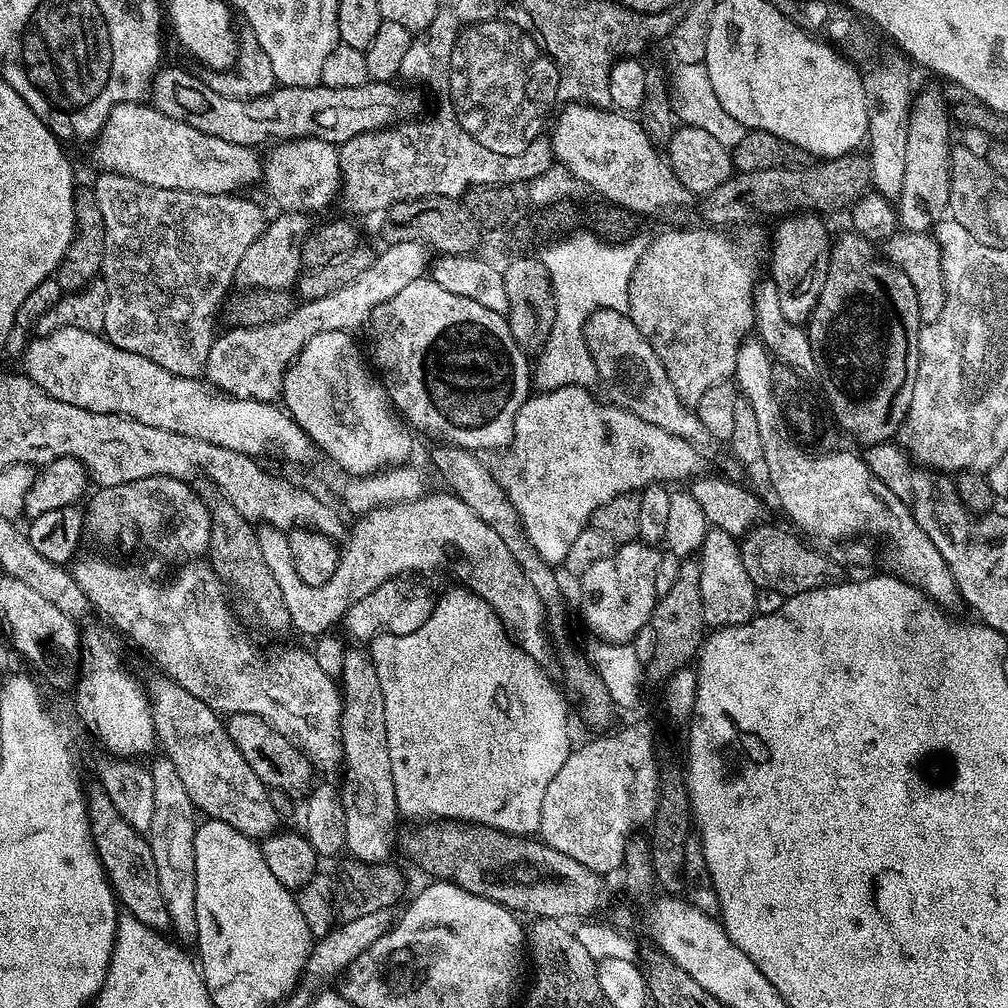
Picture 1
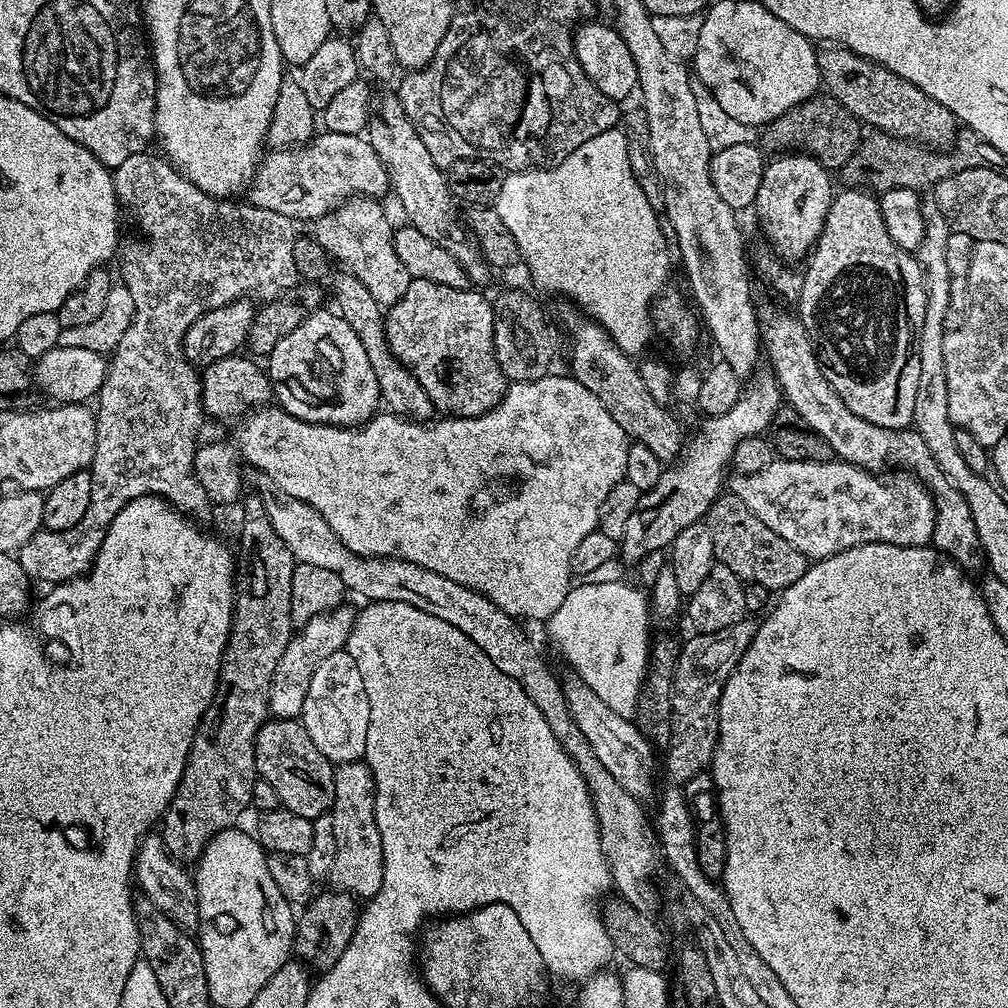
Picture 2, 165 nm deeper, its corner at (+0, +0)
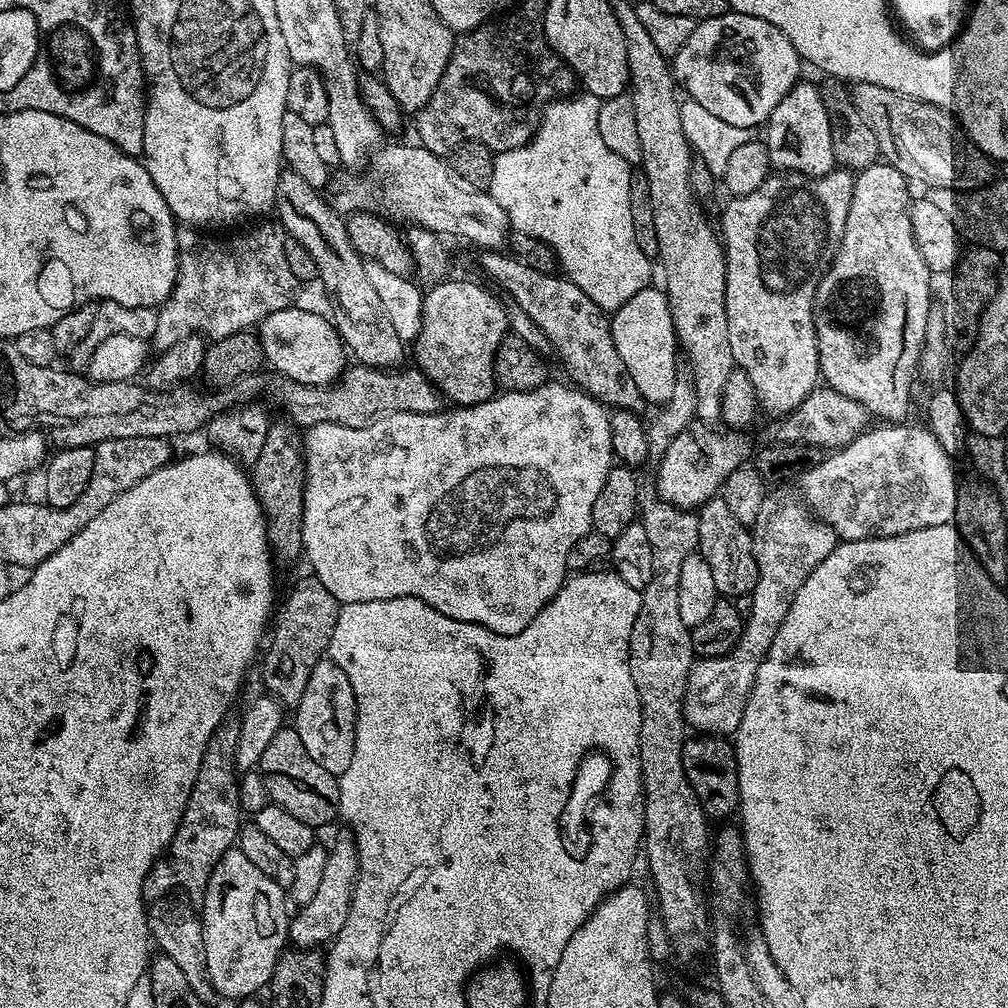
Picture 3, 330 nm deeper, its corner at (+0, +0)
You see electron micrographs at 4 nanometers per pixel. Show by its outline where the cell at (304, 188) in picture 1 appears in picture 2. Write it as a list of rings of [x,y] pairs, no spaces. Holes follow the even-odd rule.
[[[368,198],[349,199],[335,212],[315,221],[314,228],[314,239],[328,251],[329,257],[358,278],[358,282],[370,290],[374,302],[378,302],[381,308],[391,308],[398,298],[402,298],[402,294],[406,294],[406,286],[410,286],[413,278],[395,252],[394,225],[388,221],[380,202],[373,203]]]

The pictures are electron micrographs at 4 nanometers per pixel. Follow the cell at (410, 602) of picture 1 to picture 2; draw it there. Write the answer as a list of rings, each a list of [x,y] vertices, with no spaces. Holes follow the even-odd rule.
[[[341,606],[335,608],[333,612],[315,616],[310,622],[299,625],[298,631],[290,638],[282,658],[278,658],[278,666],[274,666],[274,678],[268,695],[268,711],[275,719],[295,720],[301,715],[314,670],[321,665],[324,658],[330,657],[330,654],[347,645],[350,630],[358,615],[356,608],[348,607]]]

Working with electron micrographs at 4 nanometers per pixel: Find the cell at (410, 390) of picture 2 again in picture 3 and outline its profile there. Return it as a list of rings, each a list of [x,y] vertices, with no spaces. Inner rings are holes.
[[[285,167],[276,187],[274,212],[275,215],[280,215],[278,223],[291,239],[298,240],[302,246],[306,246],[306,250],[310,250],[310,258],[314,258],[316,263],[319,283],[324,283],[325,290],[332,295],[332,300],[336,303],[336,312],[340,317],[335,317],[334,323],[340,333],[340,339],[344,341],[345,349],[351,355],[353,352],[357,356],[355,359],[368,368],[395,370],[405,363],[406,342],[398,338],[394,325],[390,323],[390,317],[386,315],[370,277],[366,275],[366,266],[361,255],[353,248],[340,224],[331,224],[324,216],[315,220],[292,201],[312,200],[315,196],[318,196],[317,189],[312,188],[292,168]]]

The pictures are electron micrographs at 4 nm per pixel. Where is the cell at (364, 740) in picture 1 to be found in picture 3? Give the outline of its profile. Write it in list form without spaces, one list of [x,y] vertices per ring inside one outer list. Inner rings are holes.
[[[351,835],[337,838],[328,848],[326,866],[314,898],[299,909],[300,912],[288,921],[288,938],[297,949],[324,946],[335,940],[336,935],[346,926],[346,918],[352,909],[352,899],[356,893],[356,879],[360,873],[360,859],[356,853],[356,842]]]

